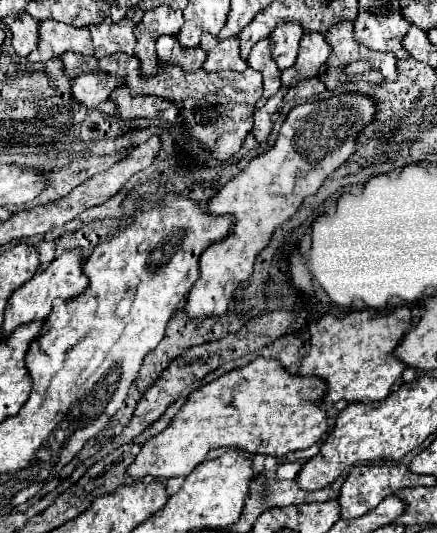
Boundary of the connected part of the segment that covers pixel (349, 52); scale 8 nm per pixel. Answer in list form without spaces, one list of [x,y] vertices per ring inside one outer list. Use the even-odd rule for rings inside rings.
[[[338,23],[334,27],[330,27],[330,31],[324,35],[326,43],[330,43],[332,53],[328,57],[328,67],[336,67],[336,69],[344,69],[346,65],[354,63],[354,61],[368,61],[368,63],[376,63],[378,59],[382,59],[380,63],[390,63],[390,57],[396,59],[390,53],[378,53],[378,51],[370,51],[364,45],[356,43],[352,37],[352,25],[350,23]]]

